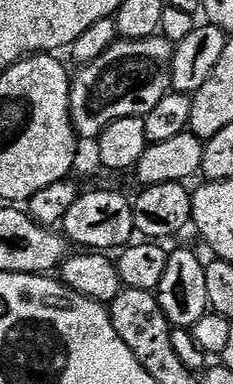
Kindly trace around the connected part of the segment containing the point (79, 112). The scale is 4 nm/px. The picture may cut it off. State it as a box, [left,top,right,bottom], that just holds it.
[70,36,173,142]

